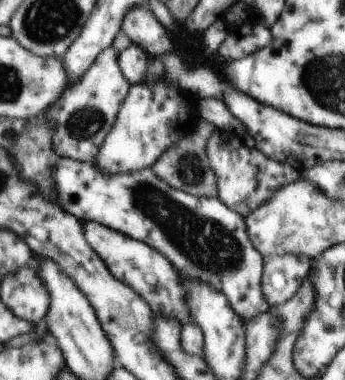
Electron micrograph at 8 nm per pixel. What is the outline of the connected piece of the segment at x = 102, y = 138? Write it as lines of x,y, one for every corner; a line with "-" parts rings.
108,48
84,77
71,85
63,97
48,109
48,117
56,121
55,148
60,158
72,158
84,163
96,162
133,88
122,69
120,55
122,51
117,48

